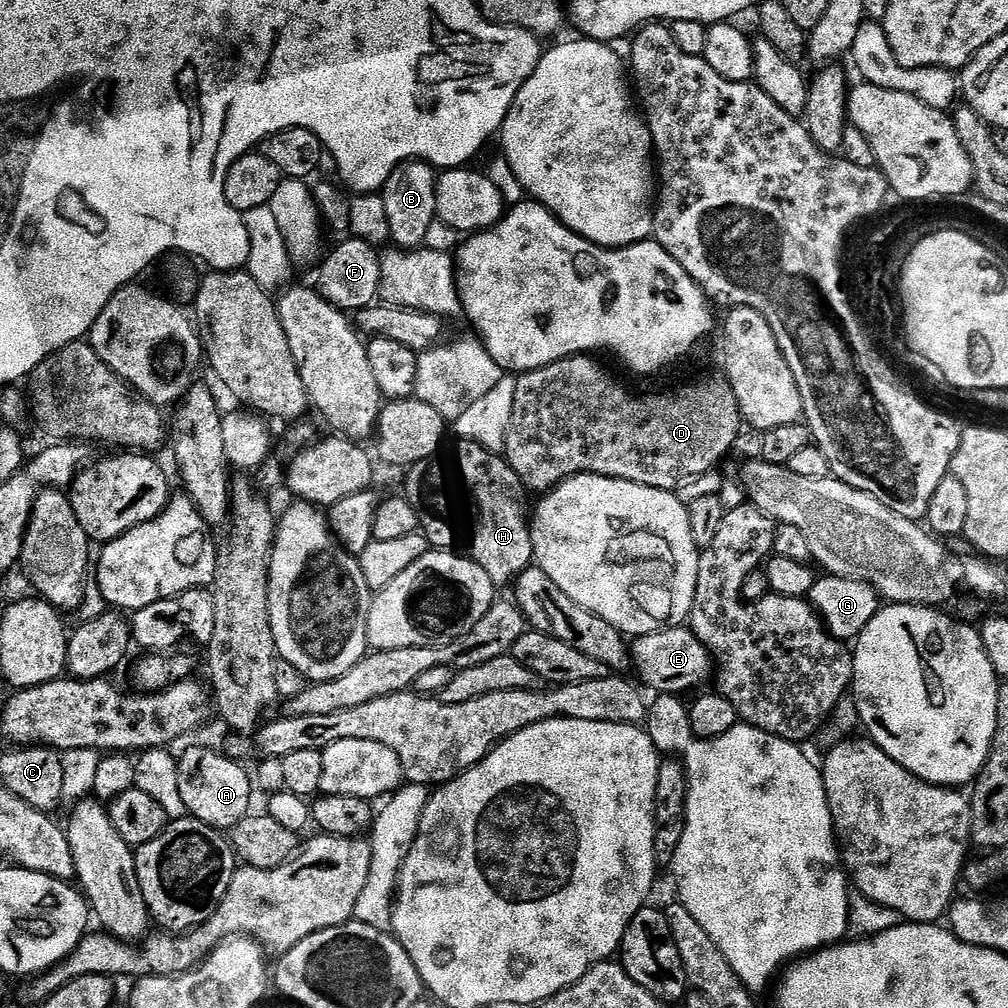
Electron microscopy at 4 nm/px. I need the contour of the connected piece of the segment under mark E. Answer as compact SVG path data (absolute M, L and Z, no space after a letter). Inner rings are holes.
M691 627L664 628L660 632L651 632L635 637L631 641L632 659L635 671L653 688L656 694L685 694L691 688L704 684L708 675L714 672L714 656L701 642Z

